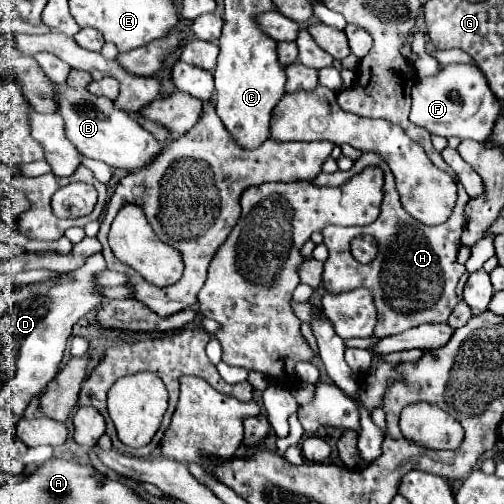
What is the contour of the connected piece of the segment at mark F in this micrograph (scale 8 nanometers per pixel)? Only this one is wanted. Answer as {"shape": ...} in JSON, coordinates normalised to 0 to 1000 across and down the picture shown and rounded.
{"shape":[[[879,129],[875,141],[859,153],[839,153],[831,157],[819,177],[815,177],[815,228],[812,240],[823,244],[827,252],[847,256],[855,268],[875,268],[875,272],[911,272],[911,276],[938,276],[938,280],[962,280],[982,248],[982,236],[990,232],[990,204],[978,188],[978,181],[966,169],[962,149],[942,133],[942,129]]]}

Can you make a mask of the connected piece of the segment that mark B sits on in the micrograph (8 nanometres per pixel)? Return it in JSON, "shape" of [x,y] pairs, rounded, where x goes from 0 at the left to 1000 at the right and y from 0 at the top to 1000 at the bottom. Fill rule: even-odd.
{"shape":[[[101,165],[101,173],[113,224],[129,240],[129,268],[161,308],[204,319],[216,331],[264,343],[292,327],[323,296],[323,288],[308,280],[296,260],[280,256],[280,248],[268,236],[260,236],[252,224],[240,224],[240,216],[224,212],[220,196],[192,192],[173,177],[141,177],[133,165]]]}

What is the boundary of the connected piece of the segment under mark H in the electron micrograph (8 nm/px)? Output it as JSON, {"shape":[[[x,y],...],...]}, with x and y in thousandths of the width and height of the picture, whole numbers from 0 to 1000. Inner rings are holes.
{"shape":[[[720,304],[692,339],[633,343],[621,355],[621,363],[633,369],[673,371],[692,351],[716,343],[728,331],[760,335],[764,391],[756,403],[756,423],[736,446],[724,446],[724,450],[645,450],[637,458],[645,490],[661,498],[657,510],[645,518],[641,573],[649,581],[688,581],[712,569],[732,573],[740,581],[740,597],[748,609],[748,645],[744,645],[740,665],[752,673],[823,653],[827,645],[839,645],[839,641],[887,641],[887,629],[895,625],[903,605],[915,597],[903,573],[907,573],[911,550],[923,542],[923,530],[907,518],[915,462],[927,438],[923,411],[931,403],[931,387],[923,383],[923,371],[915,363],[907,367],[911,395],[891,438],[875,446],[835,446],[823,431],[815,431],[800,415],[796,391],[780,359],[780,343],[758,312],[744,304],[728,304],[728,308]],[[712,466],[736,466],[748,478],[752,502],[736,522],[712,522],[696,506],[692,486]]]}

